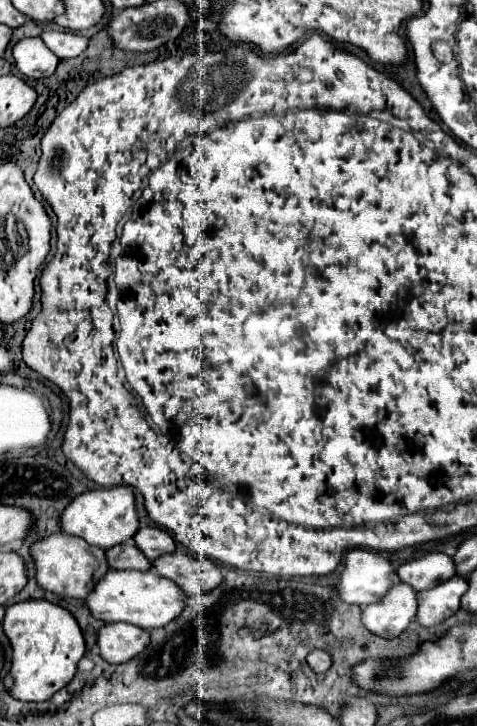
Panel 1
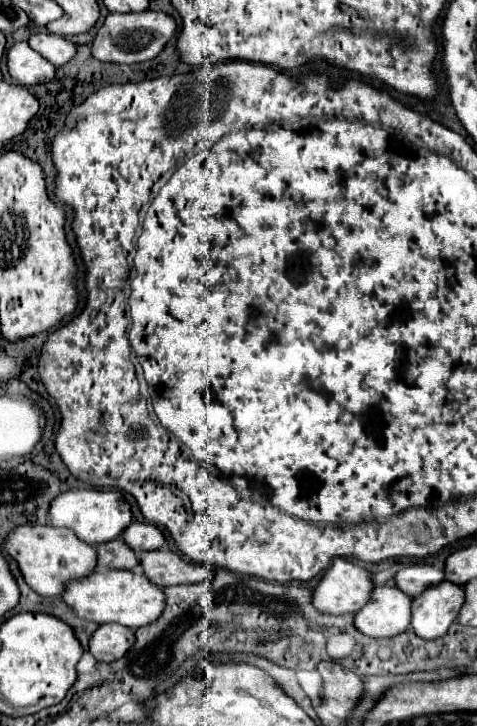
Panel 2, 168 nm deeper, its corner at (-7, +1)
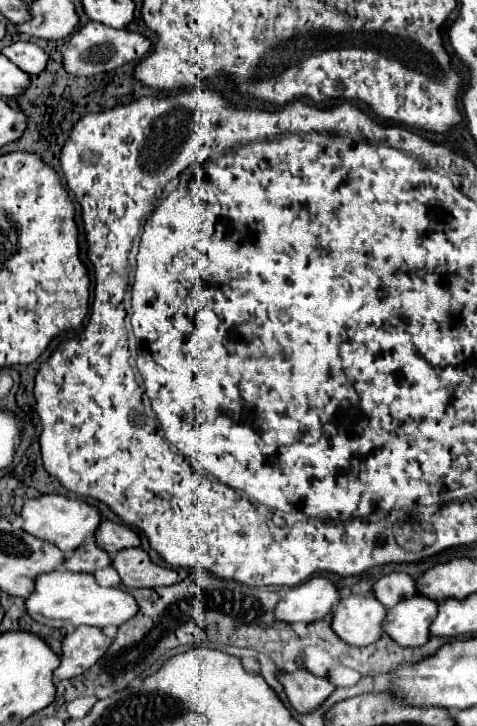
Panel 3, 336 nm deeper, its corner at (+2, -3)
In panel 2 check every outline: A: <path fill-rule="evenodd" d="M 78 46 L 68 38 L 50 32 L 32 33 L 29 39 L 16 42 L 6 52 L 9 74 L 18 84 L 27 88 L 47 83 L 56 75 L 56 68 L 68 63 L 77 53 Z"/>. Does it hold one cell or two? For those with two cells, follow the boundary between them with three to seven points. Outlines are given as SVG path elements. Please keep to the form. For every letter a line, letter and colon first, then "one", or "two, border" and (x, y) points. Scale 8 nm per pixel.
A: two, border (27, 39), (27, 42), (35, 51), (39, 52), (56, 67)

